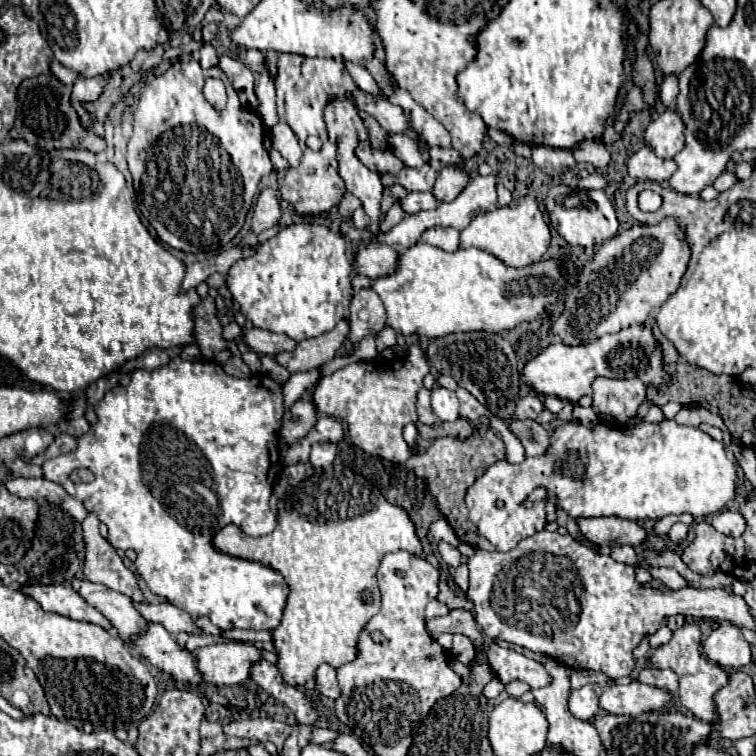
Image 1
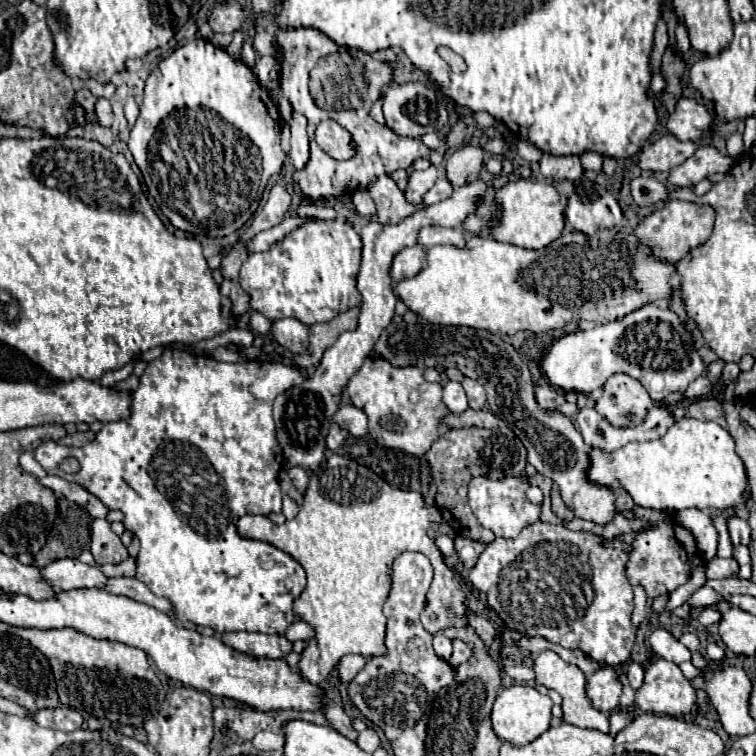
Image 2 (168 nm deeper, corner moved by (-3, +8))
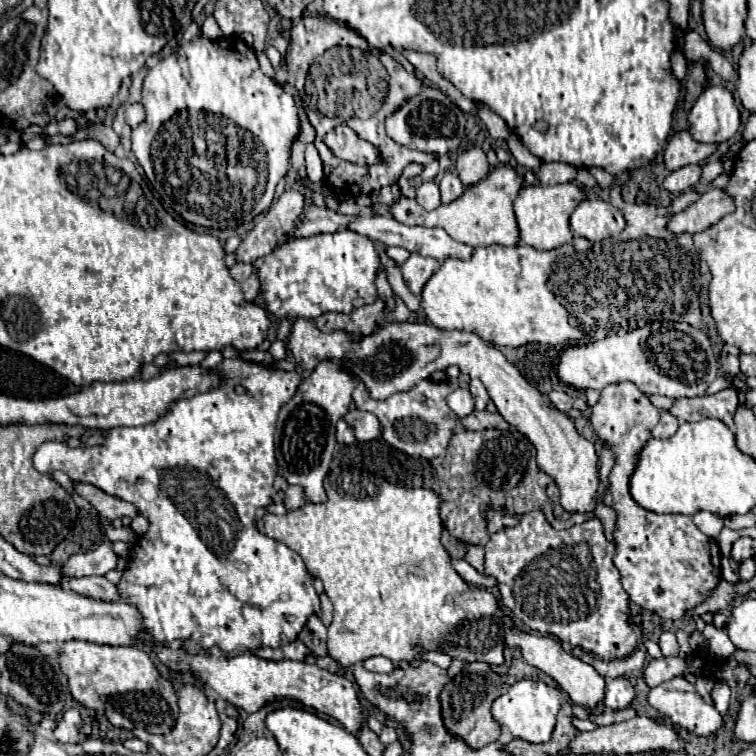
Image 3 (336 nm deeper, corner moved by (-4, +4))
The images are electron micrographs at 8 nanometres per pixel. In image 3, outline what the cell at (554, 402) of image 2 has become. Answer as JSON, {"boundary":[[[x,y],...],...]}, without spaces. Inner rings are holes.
{"boundary":[[[552,391],[550,395],[550,401],[552,401],[552,405],[558,409],[558,411],[562,411],[562,413],[568,413],[570,409],[572,409],[572,397],[568,397],[566,393],[562,393],[562,391]]]}

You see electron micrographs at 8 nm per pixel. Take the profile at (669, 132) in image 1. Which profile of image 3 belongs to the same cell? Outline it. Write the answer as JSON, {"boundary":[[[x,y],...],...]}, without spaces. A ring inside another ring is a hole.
{"boundary":[[[708,87],[688,113],[688,133],[700,143],[724,143],[740,127],[740,113],[734,97],[724,87]]]}

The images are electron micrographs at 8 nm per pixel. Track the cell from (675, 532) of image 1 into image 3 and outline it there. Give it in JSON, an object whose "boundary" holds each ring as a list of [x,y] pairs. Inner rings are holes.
{"boundary":[[[708,511],[696,513],[696,515],[694,515],[694,523],[696,523],[696,527],[698,527],[704,535],[708,535],[708,537],[712,537],[712,539],[716,539],[718,533],[720,533],[720,529],[724,527],[722,519],[720,519],[718,515],[708,513]]]}

